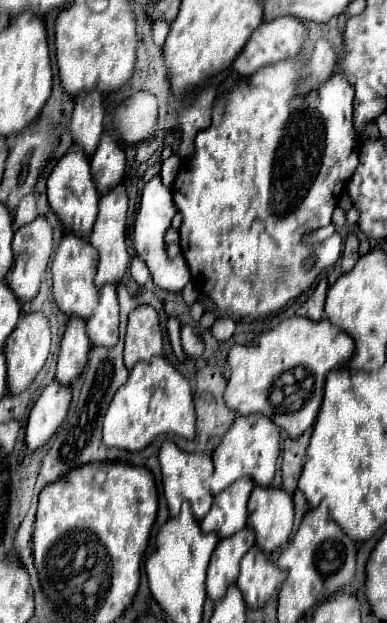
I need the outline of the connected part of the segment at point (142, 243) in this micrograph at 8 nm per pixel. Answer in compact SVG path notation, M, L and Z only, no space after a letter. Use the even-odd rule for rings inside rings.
M155 176L145 186L143 196L141 196L141 208L139 208L139 214L135 220L135 228L133 228L133 246L139 254L139 258L147 264L147 268L153 276L153 282L167 292L181 292L183 286L191 280L191 272L187 270L185 258L181 254L175 258L169 258L165 252L165 232L171 226L171 220L175 214L177 214L177 210L175 210L175 200L171 198L171 190L167 186L163 186L159 176Z

